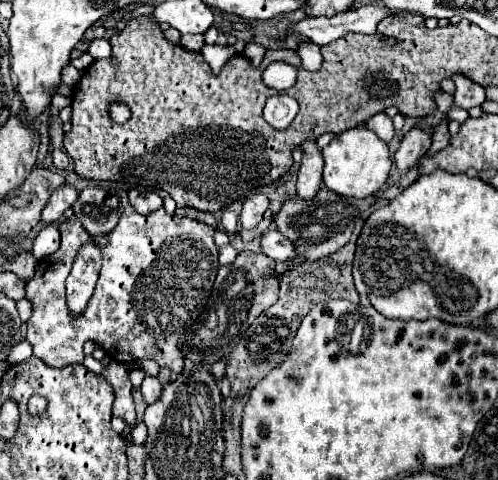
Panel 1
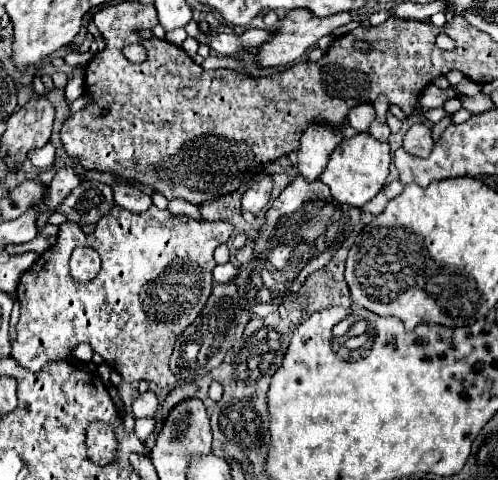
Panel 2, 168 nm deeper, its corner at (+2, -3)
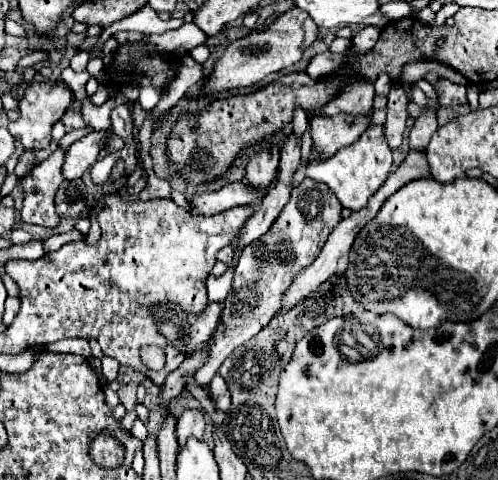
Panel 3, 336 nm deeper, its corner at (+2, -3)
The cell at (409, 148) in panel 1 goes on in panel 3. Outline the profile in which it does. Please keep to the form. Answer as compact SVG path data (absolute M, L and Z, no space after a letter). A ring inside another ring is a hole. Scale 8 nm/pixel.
M426 108L422 110L422 114L416 118L416 124L410 130L410 150L416 152L424 152L424 148L428 146L432 134L436 132L438 122L436 122L436 110L434 108Z

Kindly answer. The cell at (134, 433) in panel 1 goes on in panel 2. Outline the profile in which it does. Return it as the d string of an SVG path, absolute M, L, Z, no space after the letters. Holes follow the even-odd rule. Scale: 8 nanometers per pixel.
M142 418L142 420L136 420L136 436L142 438L142 442L146 442L146 438L154 432L154 418Z

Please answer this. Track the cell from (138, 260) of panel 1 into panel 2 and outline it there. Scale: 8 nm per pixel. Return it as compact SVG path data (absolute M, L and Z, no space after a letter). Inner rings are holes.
M114 206L110 214L100 218L92 236L86 236L74 222L62 224L56 244L40 254L34 266L24 270L18 280L16 298L20 302L20 320L16 324L16 340L12 342L10 356L18 366L38 372L46 362L66 360L78 344L88 342L124 382L148 380L156 382L160 388L174 388L176 376L168 366L174 342L202 312L212 290L212 268L216 266L214 250L230 238L232 230L234 226L226 220L192 220L186 216L174 216L170 210L160 210L156 206L150 206L142 214L132 214ZM78 246L94 248L102 260L98 276L86 284L66 280L66 272L70 272L70 254Z

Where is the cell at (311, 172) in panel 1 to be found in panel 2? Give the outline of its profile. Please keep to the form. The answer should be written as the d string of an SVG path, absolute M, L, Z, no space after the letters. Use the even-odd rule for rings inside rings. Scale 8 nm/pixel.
M310 124L308 130L302 134L300 148L298 148L298 170L300 174L312 182L320 178L322 170L334 148L344 140L340 128L330 126L316 126Z

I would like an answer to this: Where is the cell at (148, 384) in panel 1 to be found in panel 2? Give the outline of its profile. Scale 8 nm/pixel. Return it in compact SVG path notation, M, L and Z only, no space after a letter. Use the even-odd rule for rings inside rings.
M146 396L146 398L136 398L132 404L132 412L136 418L154 418L158 410L158 398L154 396Z

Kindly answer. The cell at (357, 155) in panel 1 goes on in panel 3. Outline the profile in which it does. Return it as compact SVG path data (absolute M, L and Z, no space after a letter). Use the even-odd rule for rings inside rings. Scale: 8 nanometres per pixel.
M374 126L374 128L368 128L352 146L338 150L332 158L316 162L316 164L310 162L306 168L300 166L294 182L298 184L302 182L304 176L310 176L318 182L324 182L330 188L330 192L336 194L336 198L340 200L344 208L360 210L366 206L368 198L384 184L390 168L392 168L392 150L382 134L382 126Z

